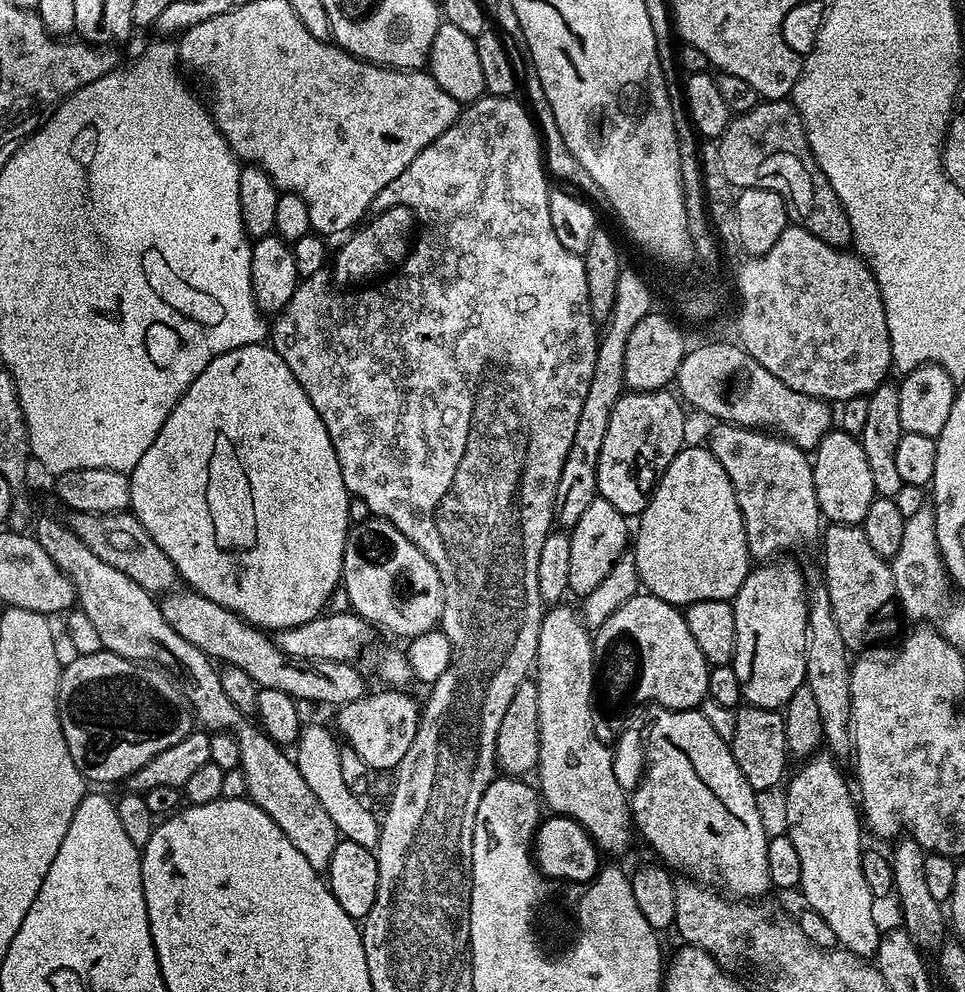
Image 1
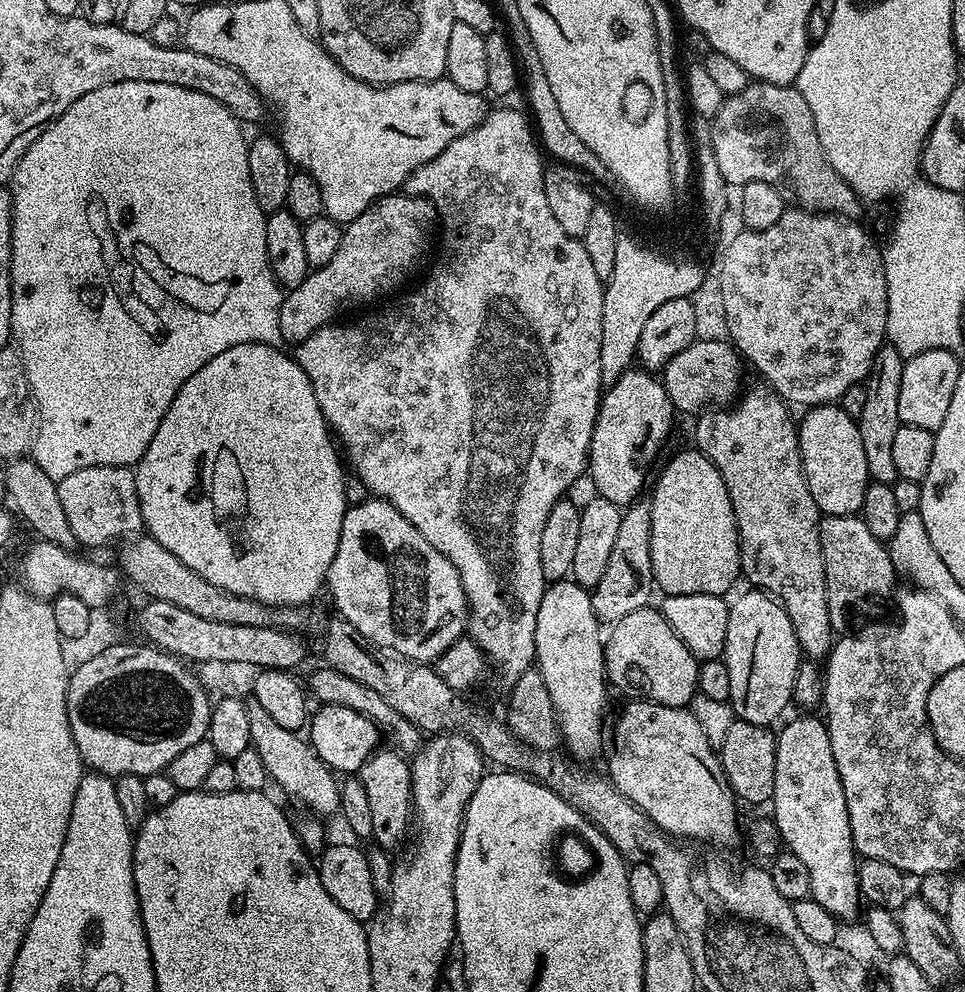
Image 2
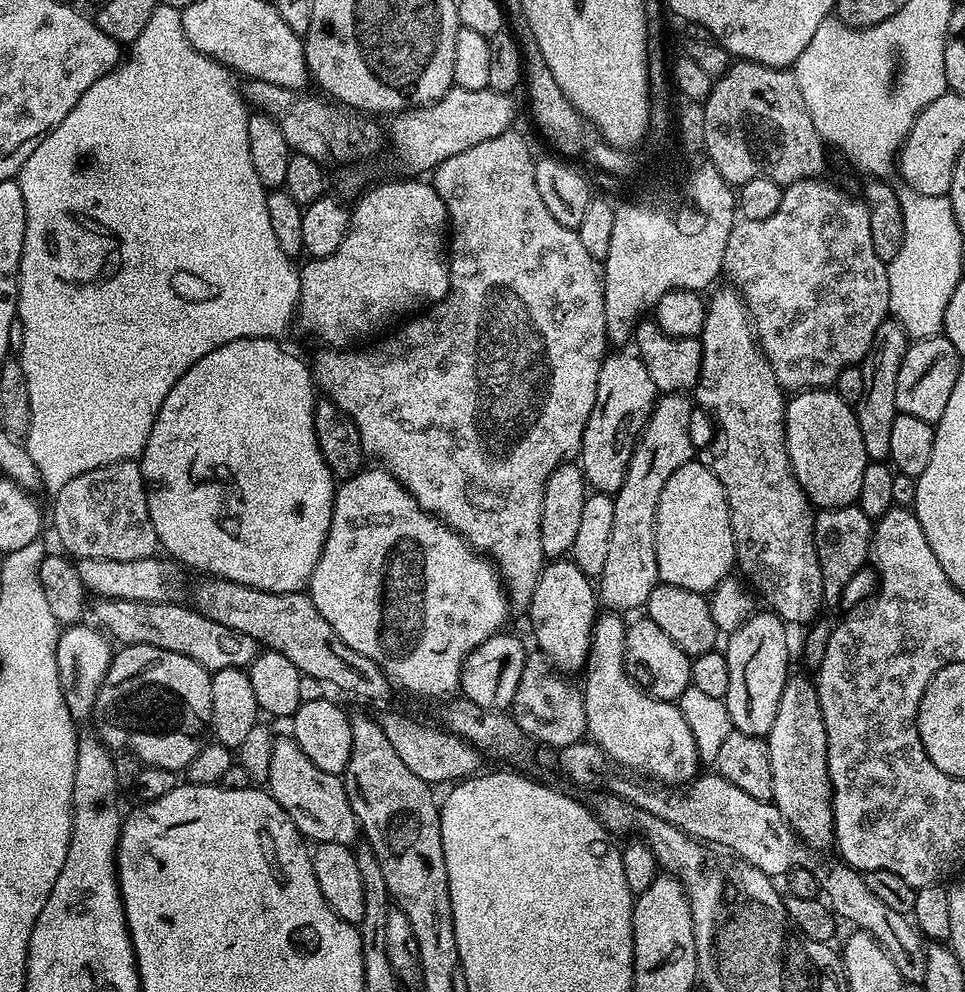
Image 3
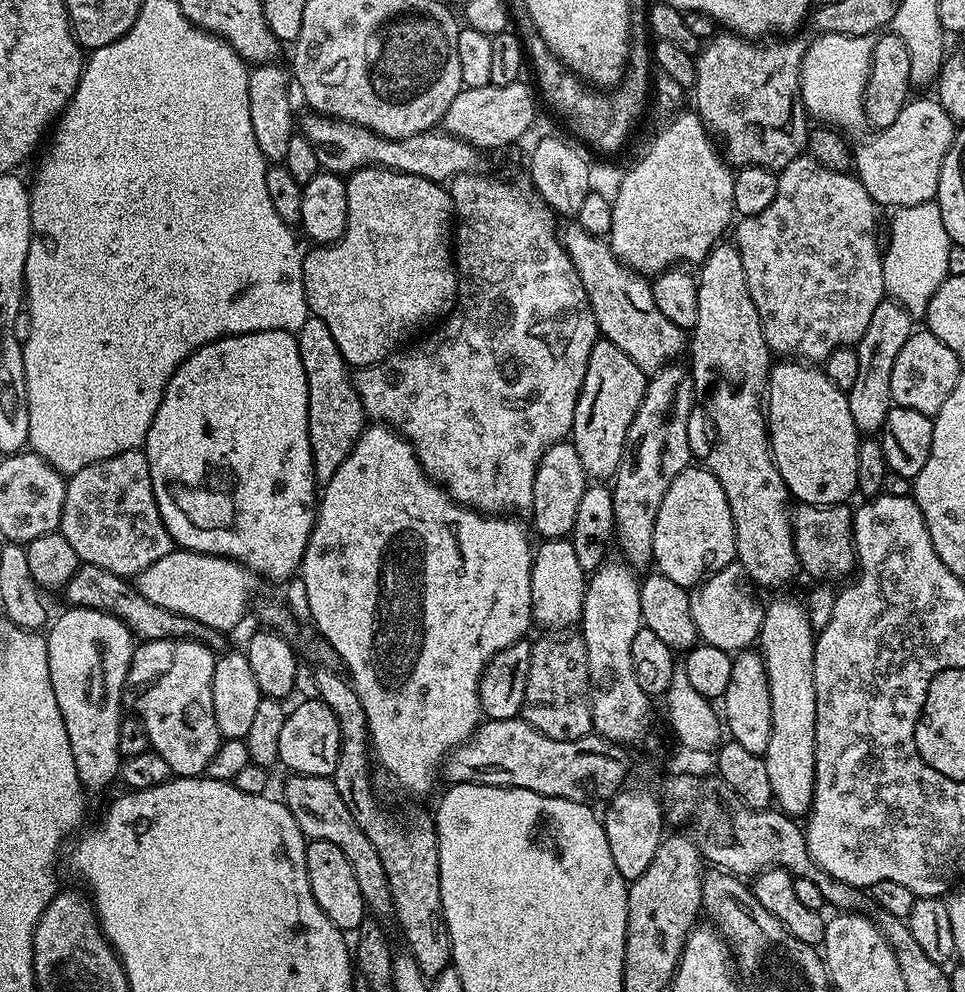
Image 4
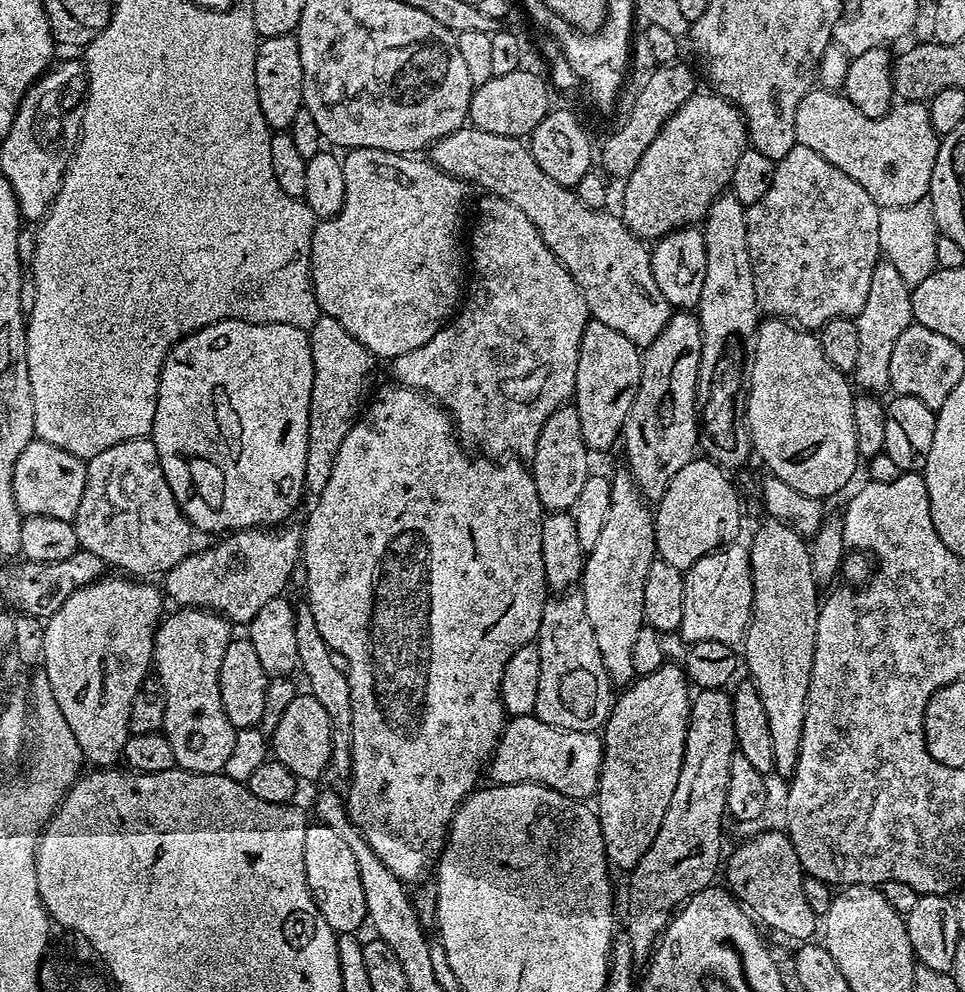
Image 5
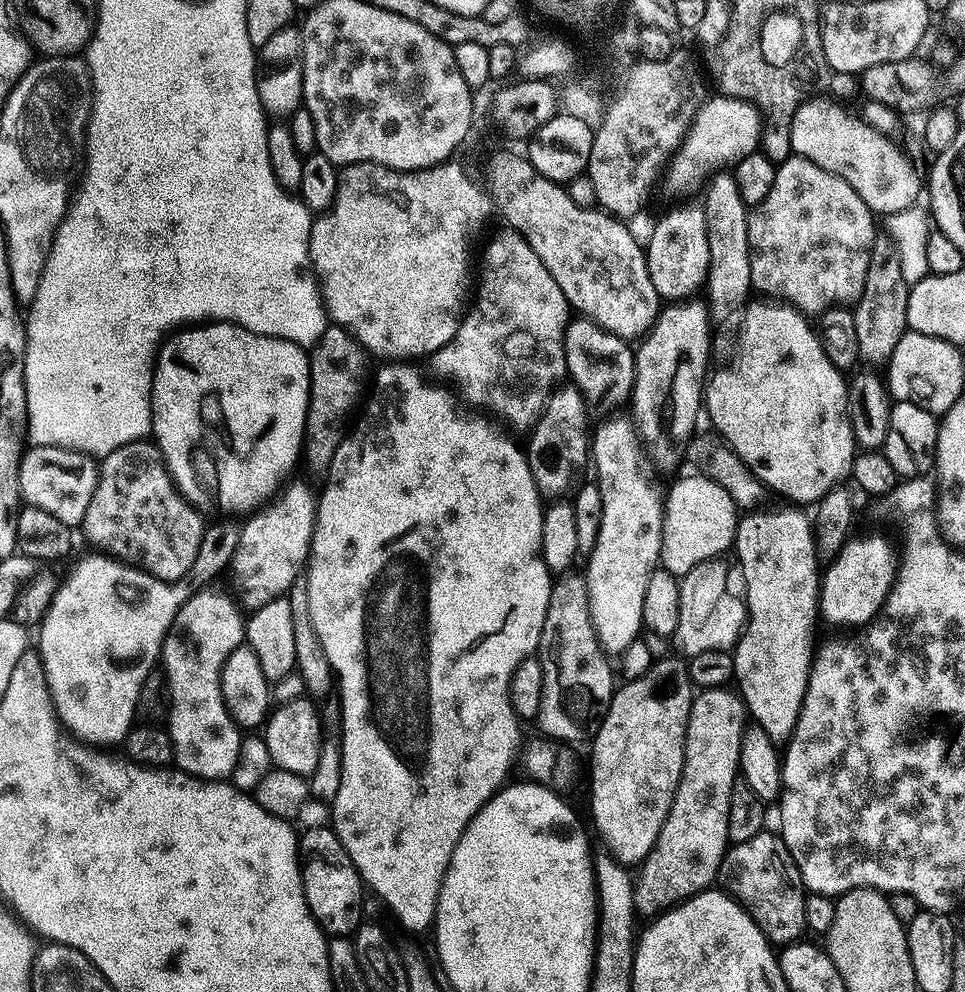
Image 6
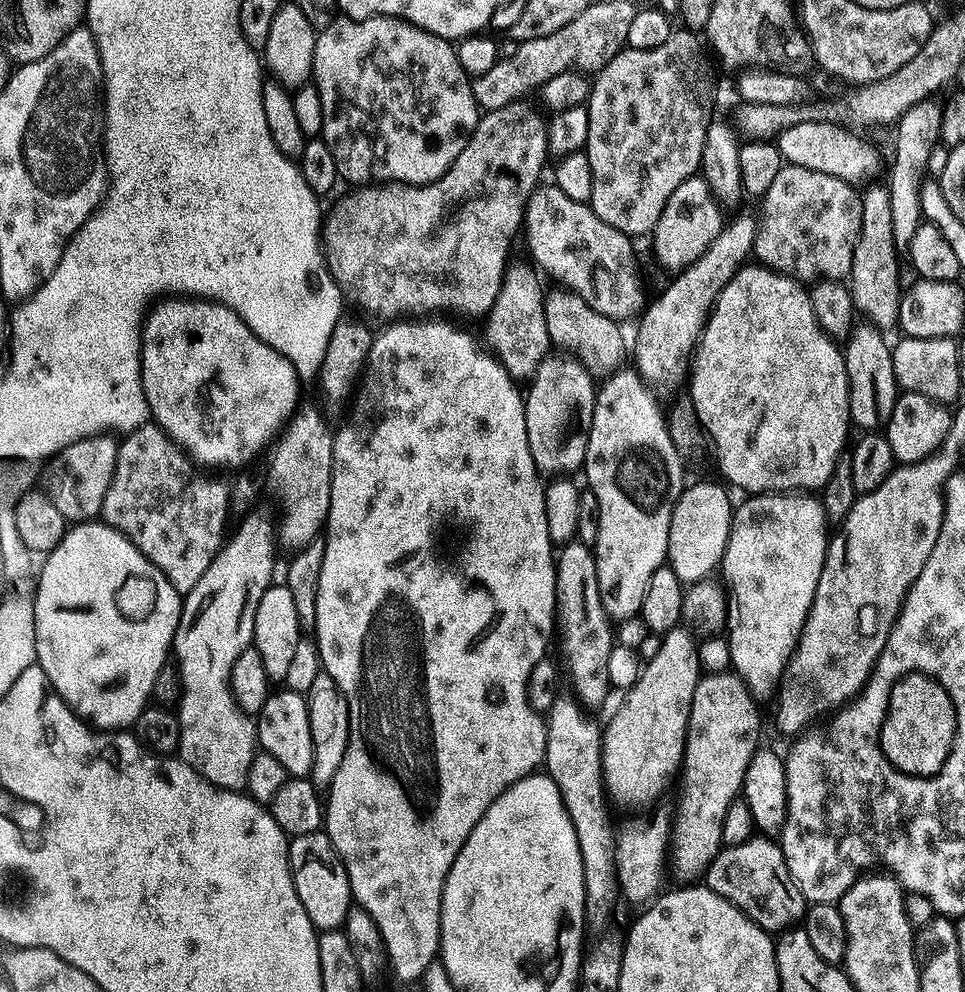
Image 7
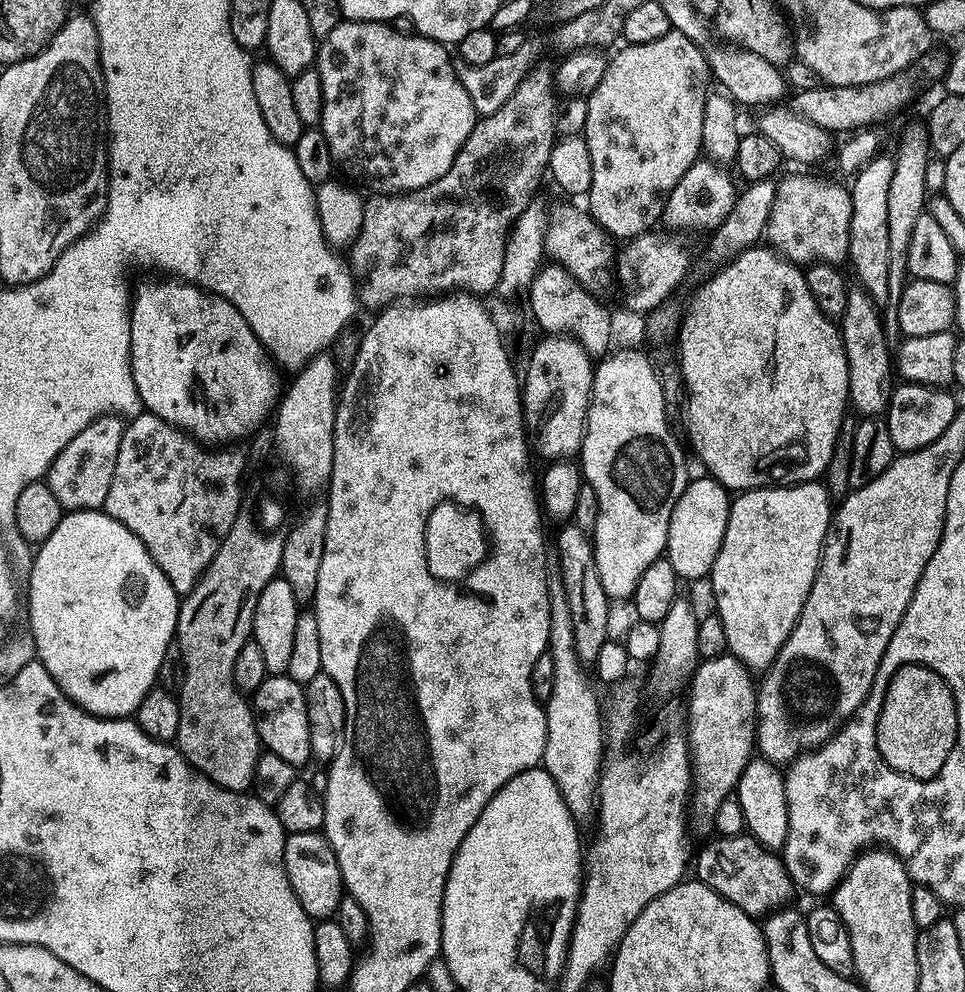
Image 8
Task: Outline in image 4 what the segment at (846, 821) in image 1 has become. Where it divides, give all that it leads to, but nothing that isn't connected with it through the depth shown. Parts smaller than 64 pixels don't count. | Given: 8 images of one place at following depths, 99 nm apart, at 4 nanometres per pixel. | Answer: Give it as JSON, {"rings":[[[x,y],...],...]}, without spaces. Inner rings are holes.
{"rings":[[[776,600],[772,605],[768,604],[764,609],[758,648],[766,666],[772,711],[770,746],[763,754],[766,774],[770,774],[770,786],[779,811],[786,816],[800,818],[812,807],[816,777],[814,766],[816,636],[810,626],[805,605],[796,600]]]}

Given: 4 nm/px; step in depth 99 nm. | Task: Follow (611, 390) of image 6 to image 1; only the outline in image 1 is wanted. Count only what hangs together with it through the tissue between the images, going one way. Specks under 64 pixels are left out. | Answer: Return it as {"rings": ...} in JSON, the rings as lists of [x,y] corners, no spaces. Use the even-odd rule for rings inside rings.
{"rings":[[[661,390],[658,392],[634,392],[629,391],[627,394],[621,395],[619,402],[614,406],[614,410],[610,414],[610,426],[606,426],[606,438],[602,438],[602,454],[598,454],[598,474],[596,475],[596,490],[599,499],[610,502],[610,506],[614,506],[614,510],[618,510],[621,514],[629,518],[639,517],[640,513],[646,510],[648,505],[648,497],[651,496],[653,488],[656,486],[660,475],[664,473],[670,466],[670,462],[678,455],[680,449],[685,447],[684,440],[684,411],[685,405],[681,403],[675,395],[671,396],[671,391]]]}

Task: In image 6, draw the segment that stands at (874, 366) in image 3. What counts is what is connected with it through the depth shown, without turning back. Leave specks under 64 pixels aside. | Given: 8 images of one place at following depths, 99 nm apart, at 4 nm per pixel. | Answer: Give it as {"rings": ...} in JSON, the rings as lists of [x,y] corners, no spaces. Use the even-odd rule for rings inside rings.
{"rings":[[[887,234],[877,235],[870,250],[870,270],[866,270],[866,286],[860,299],[855,301],[852,317],[858,334],[861,357],[872,364],[883,365],[894,354],[894,346],[909,331],[906,322],[906,302],[910,285],[902,278],[898,250]]]}

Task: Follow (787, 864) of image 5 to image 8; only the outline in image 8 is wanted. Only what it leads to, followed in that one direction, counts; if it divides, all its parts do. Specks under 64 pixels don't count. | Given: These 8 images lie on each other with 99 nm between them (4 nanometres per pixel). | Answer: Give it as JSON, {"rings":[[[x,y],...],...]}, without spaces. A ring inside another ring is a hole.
{"rings":[[[747,834],[739,836],[726,836],[723,838],[715,838],[700,852],[700,857],[695,857],[694,868],[696,864],[695,879],[701,880],[703,884],[708,884],[715,890],[722,899],[728,900],[734,906],[738,906],[747,916],[753,918],[764,918],[769,914],[785,907],[789,903],[788,900],[794,893],[794,885],[788,877],[788,871],[784,865],[783,859],[776,860],[771,851],[761,847],[756,840]]]}

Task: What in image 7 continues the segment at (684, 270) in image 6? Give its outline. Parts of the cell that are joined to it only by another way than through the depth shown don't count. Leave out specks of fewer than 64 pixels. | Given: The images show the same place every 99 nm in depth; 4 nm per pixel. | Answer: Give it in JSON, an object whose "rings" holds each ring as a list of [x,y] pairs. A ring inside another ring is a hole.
{"rings":[[[697,174],[686,182],[682,182],[682,186],[678,186],[678,190],[674,190],[674,194],[670,194],[670,202],[666,202],[666,210],[662,210],[662,218],[658,218],[656,230],[650,236],[652,248],[656,251],[657,262],[662,267],[669,268],[669,273],[677,274],[692,265],[698,258],[702,258],[702,254],[706,254],[710,242],[714,242],[714,238],[718,238],[721,228],[726,223],[725,217],[722,218],[720,215],[722,215],[722,209],[716,203],[716,199],[712,197],[710,186],[704,180],[703,175]]]}

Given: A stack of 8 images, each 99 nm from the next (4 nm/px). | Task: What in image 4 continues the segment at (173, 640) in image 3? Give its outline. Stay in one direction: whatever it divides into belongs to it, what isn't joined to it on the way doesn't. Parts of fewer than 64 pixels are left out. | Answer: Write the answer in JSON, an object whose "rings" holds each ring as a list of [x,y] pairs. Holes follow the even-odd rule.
{"rings":[[[81,564],[80,569],[70,578],[70,582],[62,590],[65,605],[86,610],[98,610],[118,618],[131,630],[137,641],[146,640],[197,640],[220,654],[225,651],[225,633],[214,630],[210,626],[202,626],[202,622],[194,622],[194,618],[186,618],[182,614],[174,614],[163,606],[154,606],[154,602],[142,598],[135,583],[129,582],[118,574],[110,574],[110,570],[102,570],[102,566]]]}

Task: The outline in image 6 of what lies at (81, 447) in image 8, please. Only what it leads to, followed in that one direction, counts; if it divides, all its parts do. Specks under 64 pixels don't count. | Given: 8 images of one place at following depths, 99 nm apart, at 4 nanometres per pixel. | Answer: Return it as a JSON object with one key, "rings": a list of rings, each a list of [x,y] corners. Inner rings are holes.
{"rings":[[[41,444],[29,447],[20,460],[20,495],[25,505],[46,510],[46,514],[54,514],[58,522],[76,530],[81,527],[86,518],[86,508],[94,498],[94,490],[100,481],[100,470],[97,461],[87,452],[78,452],[74,448],[55,448]]]}

